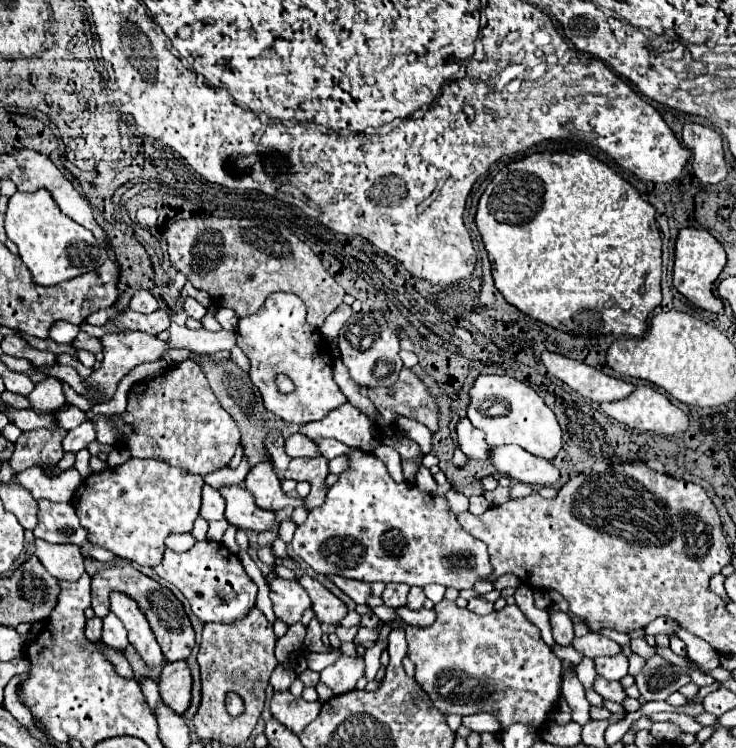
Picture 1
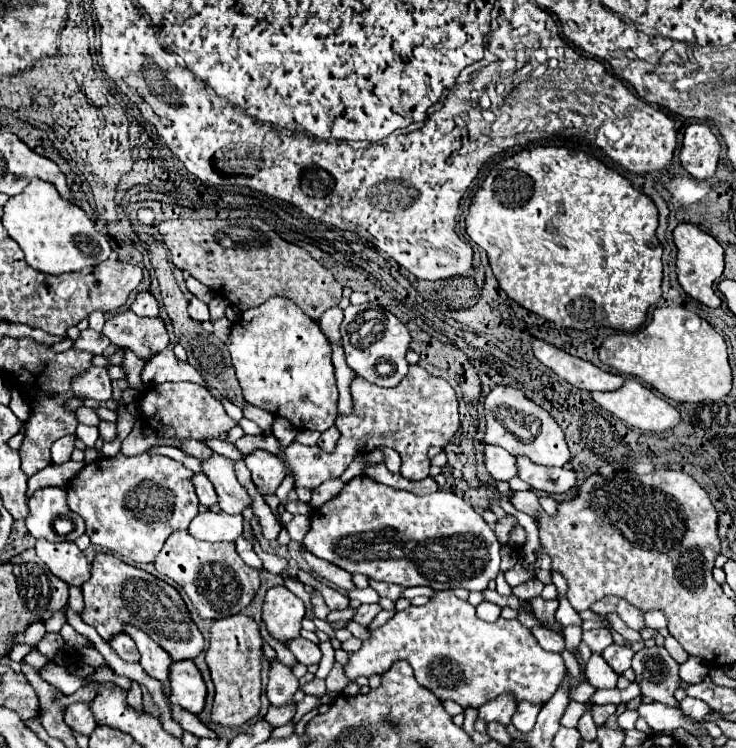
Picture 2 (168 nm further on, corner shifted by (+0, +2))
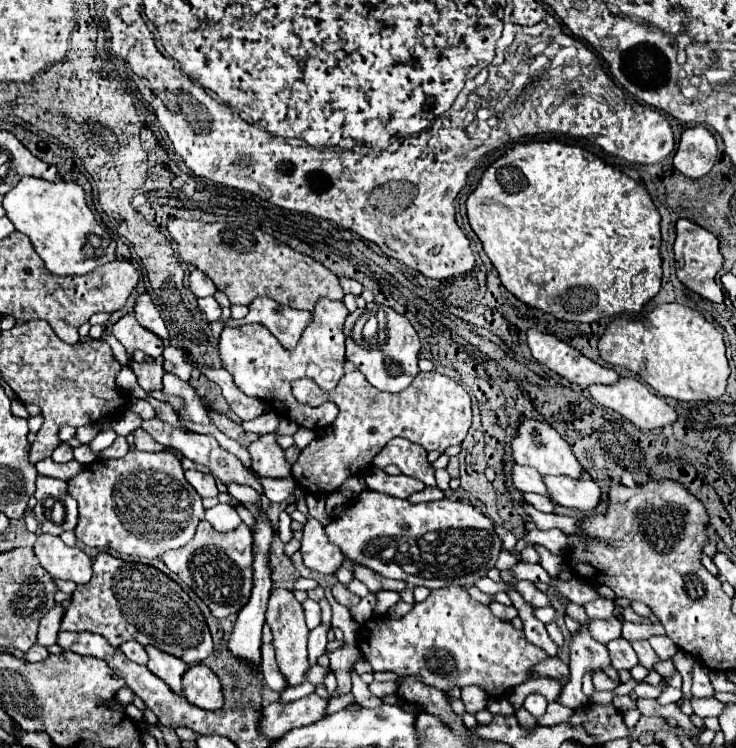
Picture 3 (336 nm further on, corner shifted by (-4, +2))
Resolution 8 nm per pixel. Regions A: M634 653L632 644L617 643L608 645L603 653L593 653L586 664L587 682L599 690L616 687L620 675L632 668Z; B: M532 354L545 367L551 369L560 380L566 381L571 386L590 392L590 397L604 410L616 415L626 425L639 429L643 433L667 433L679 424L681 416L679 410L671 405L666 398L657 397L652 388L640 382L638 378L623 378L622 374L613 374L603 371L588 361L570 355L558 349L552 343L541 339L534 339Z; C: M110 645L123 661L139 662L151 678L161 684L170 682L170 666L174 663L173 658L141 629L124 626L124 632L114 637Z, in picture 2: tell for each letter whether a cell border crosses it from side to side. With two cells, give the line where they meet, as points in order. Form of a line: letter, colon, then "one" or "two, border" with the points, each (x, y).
A: two, border (600, 653), (605, 662), (619, 676)
B: two, border (626, 379), (614, 390), (590, 392)
C: two, border (124, 631), (135, 643), (139, 654), (138, 661)

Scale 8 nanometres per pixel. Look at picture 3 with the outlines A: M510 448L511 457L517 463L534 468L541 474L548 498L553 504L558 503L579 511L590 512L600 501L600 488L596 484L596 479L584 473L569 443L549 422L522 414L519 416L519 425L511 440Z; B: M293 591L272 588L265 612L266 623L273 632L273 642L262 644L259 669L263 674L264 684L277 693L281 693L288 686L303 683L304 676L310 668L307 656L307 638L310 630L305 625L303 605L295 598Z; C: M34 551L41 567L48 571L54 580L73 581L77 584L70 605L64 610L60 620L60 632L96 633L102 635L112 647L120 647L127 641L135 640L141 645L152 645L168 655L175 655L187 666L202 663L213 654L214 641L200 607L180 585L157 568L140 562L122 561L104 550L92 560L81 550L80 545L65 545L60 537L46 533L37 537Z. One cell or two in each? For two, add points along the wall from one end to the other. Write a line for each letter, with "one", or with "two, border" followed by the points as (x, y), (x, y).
A: two, border (583, 473), (577, 478), (563, 474), (545, 474), (542, 476)
B: two, border (273, 644), (276, 665), (286, 678), (288, 685)
C: two, border (92, 560), (89, 580), (86, 583), (77, 584)

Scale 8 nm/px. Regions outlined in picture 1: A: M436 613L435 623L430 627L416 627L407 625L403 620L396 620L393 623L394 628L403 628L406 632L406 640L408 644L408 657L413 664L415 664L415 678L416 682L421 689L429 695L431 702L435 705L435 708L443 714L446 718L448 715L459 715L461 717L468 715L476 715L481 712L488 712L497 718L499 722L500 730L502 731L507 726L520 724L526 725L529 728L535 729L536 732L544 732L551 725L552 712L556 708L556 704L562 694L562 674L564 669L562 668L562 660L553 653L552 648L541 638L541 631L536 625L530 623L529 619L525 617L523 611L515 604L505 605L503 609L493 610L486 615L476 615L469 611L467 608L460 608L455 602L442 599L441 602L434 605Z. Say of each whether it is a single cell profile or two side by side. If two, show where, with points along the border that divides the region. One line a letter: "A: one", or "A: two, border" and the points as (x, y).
A: one

